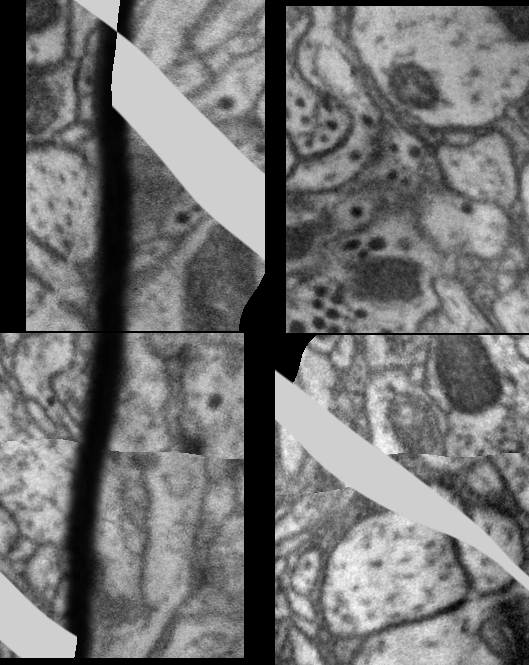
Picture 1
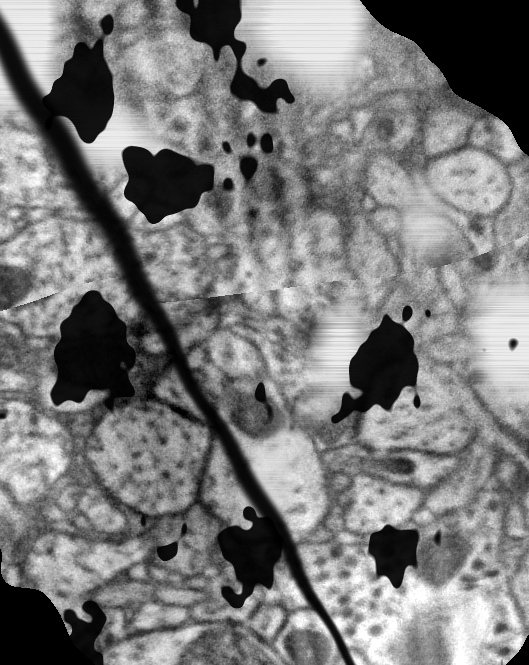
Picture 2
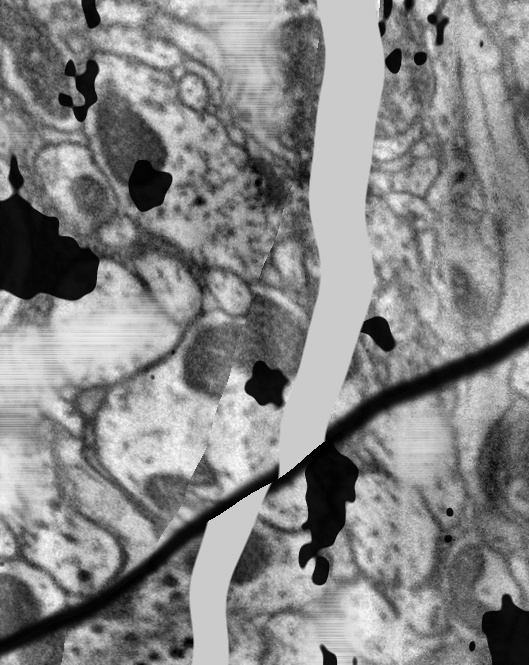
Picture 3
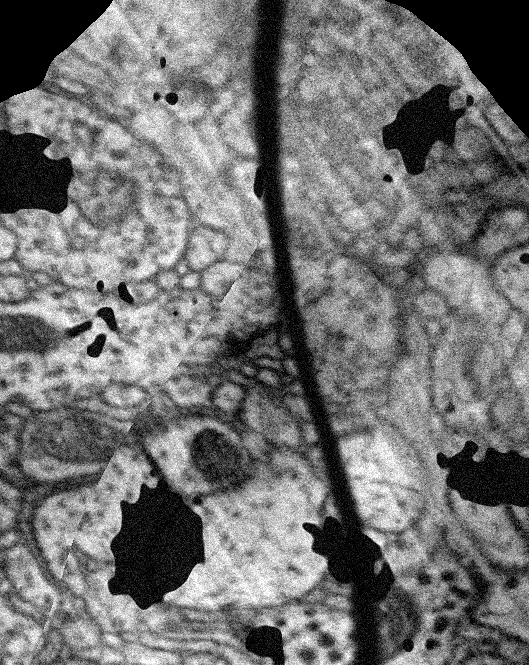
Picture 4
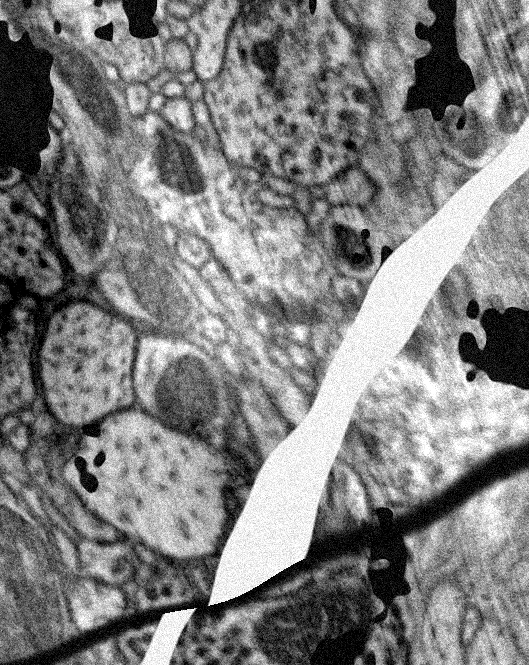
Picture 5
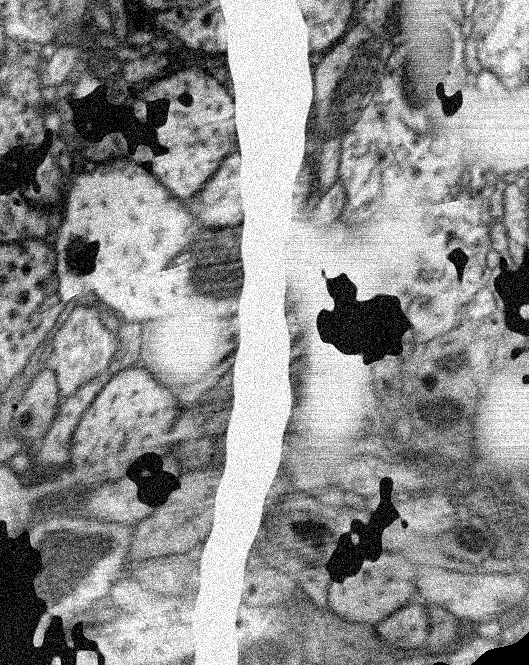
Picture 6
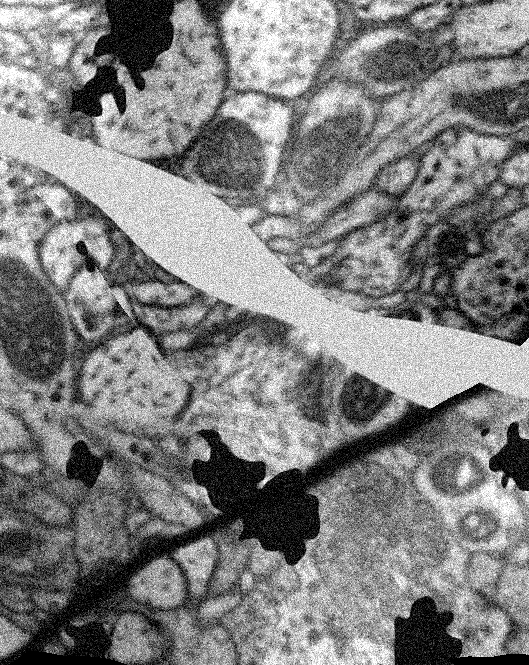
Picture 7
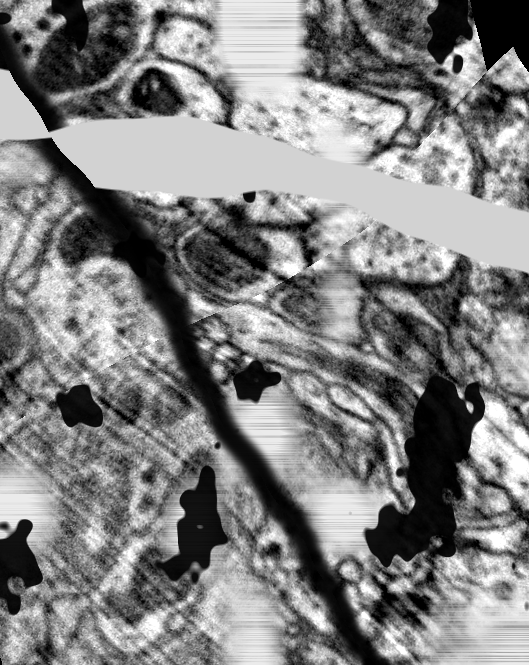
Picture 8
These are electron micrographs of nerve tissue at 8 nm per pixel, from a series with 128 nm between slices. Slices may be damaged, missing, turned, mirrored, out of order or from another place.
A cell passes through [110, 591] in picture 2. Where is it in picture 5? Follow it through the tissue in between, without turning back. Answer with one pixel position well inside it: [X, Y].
[8, 461]

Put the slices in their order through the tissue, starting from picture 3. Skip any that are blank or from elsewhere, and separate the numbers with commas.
3, 1, 6, 2, 4, 5, 7, 8

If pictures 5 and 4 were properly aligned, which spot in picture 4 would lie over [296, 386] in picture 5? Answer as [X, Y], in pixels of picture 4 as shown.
[284, 395]

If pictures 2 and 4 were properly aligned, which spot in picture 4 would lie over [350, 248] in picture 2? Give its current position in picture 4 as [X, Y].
[389, 315]

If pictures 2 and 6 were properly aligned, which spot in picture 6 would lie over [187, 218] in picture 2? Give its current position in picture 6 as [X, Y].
[460, 329]

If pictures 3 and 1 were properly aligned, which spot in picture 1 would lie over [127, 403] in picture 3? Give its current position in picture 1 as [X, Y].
[396, 644]

